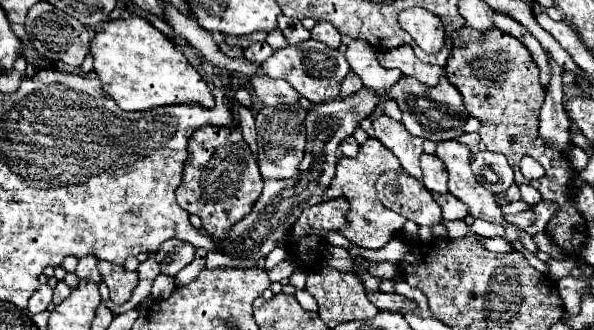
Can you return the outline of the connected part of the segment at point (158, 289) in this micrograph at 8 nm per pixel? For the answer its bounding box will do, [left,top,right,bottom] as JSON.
[152,274,170,300]

